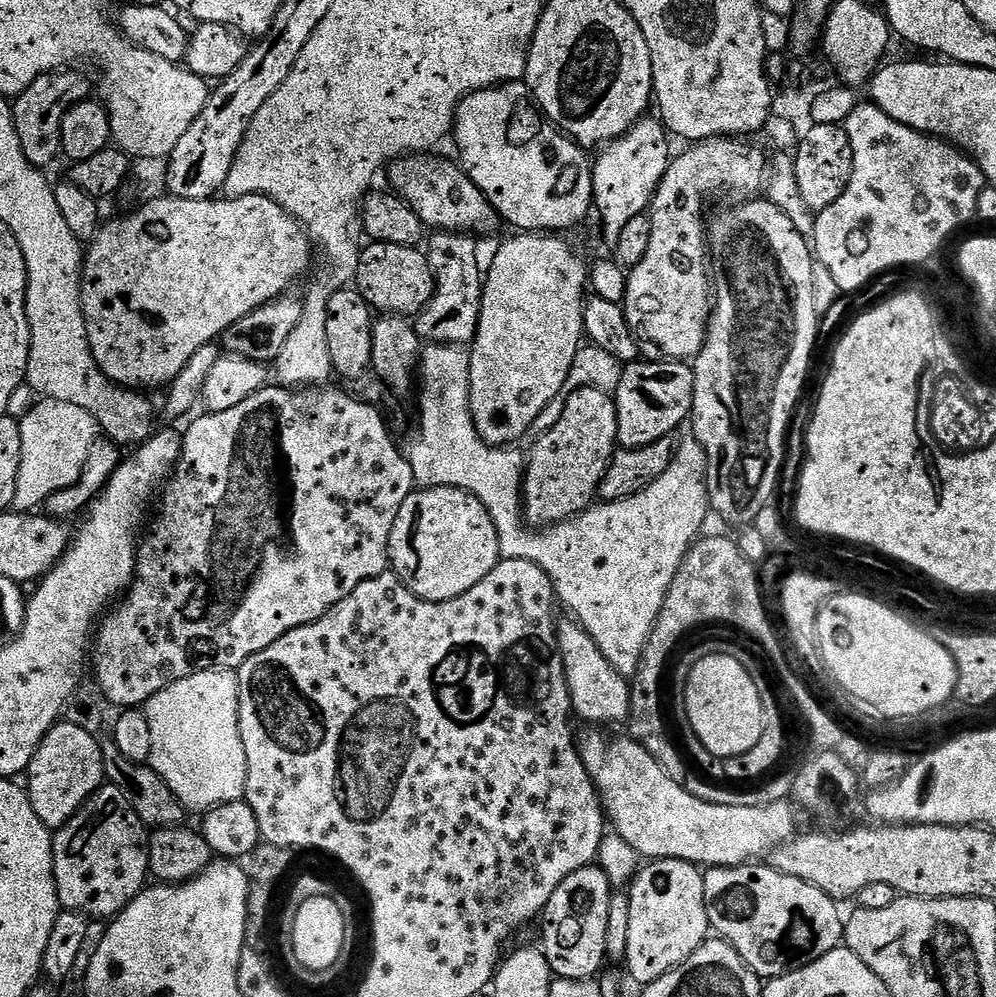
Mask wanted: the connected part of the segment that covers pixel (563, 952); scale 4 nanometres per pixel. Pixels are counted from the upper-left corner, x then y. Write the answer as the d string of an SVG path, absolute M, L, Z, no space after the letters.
M599 866L574 870L550 894L542 913L544 944L542 951L548 957L553 973L562 980L591 980L601 975L606 964L606 926L609 921L610 900L614 889Z

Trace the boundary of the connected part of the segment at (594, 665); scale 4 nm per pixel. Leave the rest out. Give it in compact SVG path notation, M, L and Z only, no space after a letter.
M571 618L561 619L556 625L556 644L560 648L562 654L562 666L566 670L566 686L570 690L570 698L572 699L572 710L577 717L580 716L584 720L589 720L589 725L604 726L600 724L621 724L623 725L630 714L630 694L632 693L632 685L629 677L618 674L618 670L614 670L614 666L610 666L610 661L606 658L606 654L602 654L602 650L598 650L598 642L594 642L594 638L590 638L590 634L586 634L586 630L577 624Z

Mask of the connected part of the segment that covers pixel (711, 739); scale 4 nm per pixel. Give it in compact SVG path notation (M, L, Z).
M701 655L699 659L688 672L688 685L682 696L682 703L688 711L687 727L698 734L702 746L710 750L712 757L721 761L754 750L754 746L758 746L758 738L762 738L764 725L762 698L758 698L758 686L754 686L754 678L746 674L738 658Z

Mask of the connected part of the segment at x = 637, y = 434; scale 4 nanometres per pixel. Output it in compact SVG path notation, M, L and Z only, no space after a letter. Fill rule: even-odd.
M640 358L629 363L615 390L621 449L650 446L658 438L673 435L677 431L675 428L691 417L695 371L679 360L651 359Z

